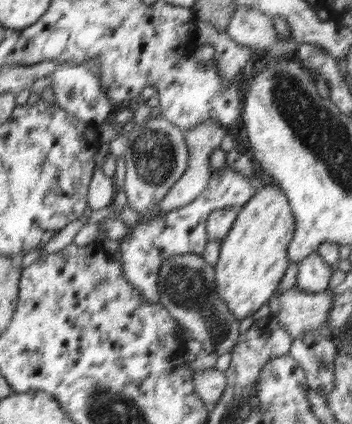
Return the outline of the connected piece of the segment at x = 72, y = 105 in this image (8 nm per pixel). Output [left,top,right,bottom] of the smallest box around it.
[49,63,115,125]

